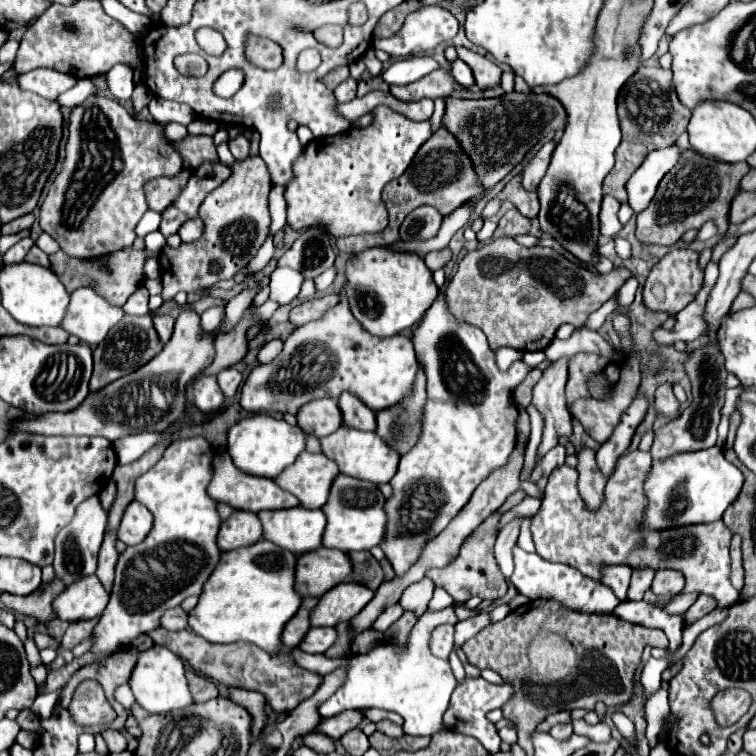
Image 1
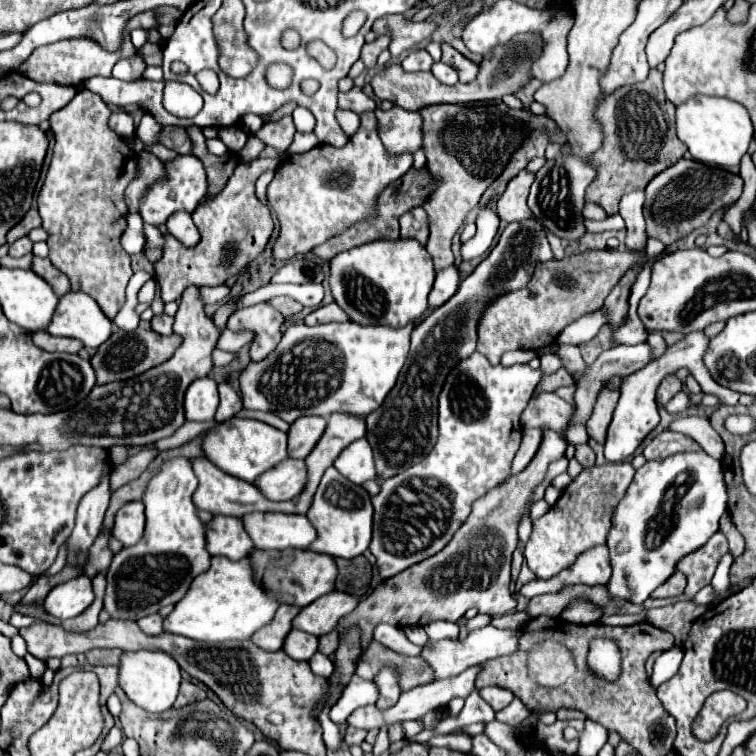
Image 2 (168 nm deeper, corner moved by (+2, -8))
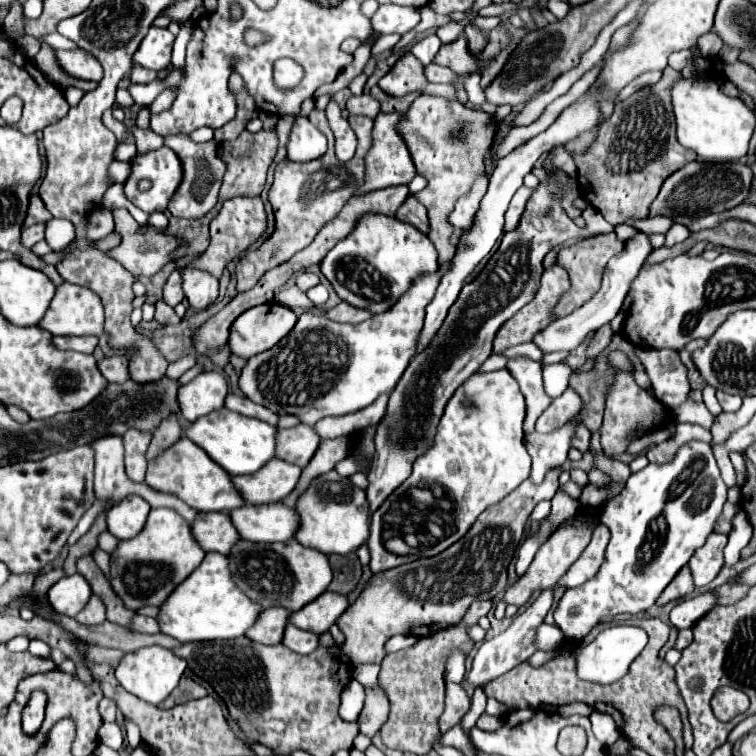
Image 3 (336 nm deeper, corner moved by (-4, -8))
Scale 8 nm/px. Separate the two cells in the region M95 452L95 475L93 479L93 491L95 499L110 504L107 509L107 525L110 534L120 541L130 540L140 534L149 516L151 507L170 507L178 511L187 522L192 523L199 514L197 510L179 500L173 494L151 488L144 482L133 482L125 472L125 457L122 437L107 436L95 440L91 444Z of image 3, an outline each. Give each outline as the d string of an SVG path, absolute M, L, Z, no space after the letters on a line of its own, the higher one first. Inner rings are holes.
M107 436L95 440L91 444L91 448L95 452L95 475L93 479L93 491L95 499L103 501L105 504L118 504L118 502L124 500L128 495L142 496L146 502L151 504L151 507L170 507L178 511L187 522L192 523L196 516L199 514L197 510L185 504L183 500L179 500L177 496L173 494L162 492L151 488L149 484L144 482L133 482L128 478L125 472L125 457L122 437Z
M126 496L106 510L108 531L120 541L134 538L144 529L150 509L151 504L142 496Z

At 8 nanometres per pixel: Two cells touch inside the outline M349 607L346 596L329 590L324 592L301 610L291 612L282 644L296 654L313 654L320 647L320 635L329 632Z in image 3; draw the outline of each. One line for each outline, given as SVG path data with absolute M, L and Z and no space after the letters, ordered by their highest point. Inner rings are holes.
M328 590L301 610L291 612L289 623L300 630L322 635L329 632L349 607L350 602L346 596Z
M288 623L284 631L284 637L282 637L282 644L287 646L290 651L306 656L313 654L320 647L319 639L319 634L300 630L300 628L296 628L293 624Z

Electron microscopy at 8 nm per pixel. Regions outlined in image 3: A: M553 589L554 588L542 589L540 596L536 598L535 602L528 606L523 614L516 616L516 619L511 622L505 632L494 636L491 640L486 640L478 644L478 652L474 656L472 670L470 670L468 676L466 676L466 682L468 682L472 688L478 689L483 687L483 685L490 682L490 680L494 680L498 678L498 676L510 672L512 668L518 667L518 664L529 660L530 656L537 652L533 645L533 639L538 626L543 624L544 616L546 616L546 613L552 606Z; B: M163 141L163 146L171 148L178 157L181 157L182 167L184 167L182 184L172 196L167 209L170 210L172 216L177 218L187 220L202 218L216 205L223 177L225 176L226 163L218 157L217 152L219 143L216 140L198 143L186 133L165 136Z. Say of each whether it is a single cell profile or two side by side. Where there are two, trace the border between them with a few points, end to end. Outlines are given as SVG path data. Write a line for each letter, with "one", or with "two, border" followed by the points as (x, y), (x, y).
A: one
B: one

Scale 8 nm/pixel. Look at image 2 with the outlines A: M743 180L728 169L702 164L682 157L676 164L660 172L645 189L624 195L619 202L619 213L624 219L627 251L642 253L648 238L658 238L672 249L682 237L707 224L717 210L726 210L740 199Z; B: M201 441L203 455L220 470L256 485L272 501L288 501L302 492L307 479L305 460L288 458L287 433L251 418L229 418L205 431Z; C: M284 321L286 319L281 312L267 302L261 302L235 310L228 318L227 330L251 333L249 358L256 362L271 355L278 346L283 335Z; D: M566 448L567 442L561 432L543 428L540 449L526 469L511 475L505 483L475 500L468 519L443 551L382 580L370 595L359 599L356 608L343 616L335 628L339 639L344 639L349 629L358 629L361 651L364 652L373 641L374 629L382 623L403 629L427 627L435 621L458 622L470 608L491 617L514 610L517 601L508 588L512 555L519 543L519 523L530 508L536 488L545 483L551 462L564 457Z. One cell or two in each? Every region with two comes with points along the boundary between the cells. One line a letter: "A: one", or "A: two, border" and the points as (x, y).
A: two, border (645, 189), (642, 214), (646, 234), (649, 237)
B: two, border (287, 458), (285, 457), (264, 471), (254, 482)
C: one
D: one

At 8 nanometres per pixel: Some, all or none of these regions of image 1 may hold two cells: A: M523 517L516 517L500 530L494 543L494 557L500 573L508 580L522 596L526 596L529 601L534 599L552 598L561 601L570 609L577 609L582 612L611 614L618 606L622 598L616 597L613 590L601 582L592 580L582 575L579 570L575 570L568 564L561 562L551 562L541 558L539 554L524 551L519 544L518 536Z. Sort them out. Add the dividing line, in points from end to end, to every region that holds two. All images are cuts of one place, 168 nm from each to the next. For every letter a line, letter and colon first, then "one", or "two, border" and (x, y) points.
A: two, border (516, 542), (511, 547), (513, 569), (508, 580)

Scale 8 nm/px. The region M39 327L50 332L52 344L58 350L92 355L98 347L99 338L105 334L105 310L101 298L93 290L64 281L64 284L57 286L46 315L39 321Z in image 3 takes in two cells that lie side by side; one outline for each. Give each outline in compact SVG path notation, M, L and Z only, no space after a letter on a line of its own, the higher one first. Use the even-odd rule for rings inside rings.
M70 284L57 286L50 306L39 321L39 327L45 328L52 337L55 336L94 336L100 338L105 334L105 310L101 298L93 290Z
M55 336L52 337L52 344L58 350L81 352L92 355L99 338L94 336Z

